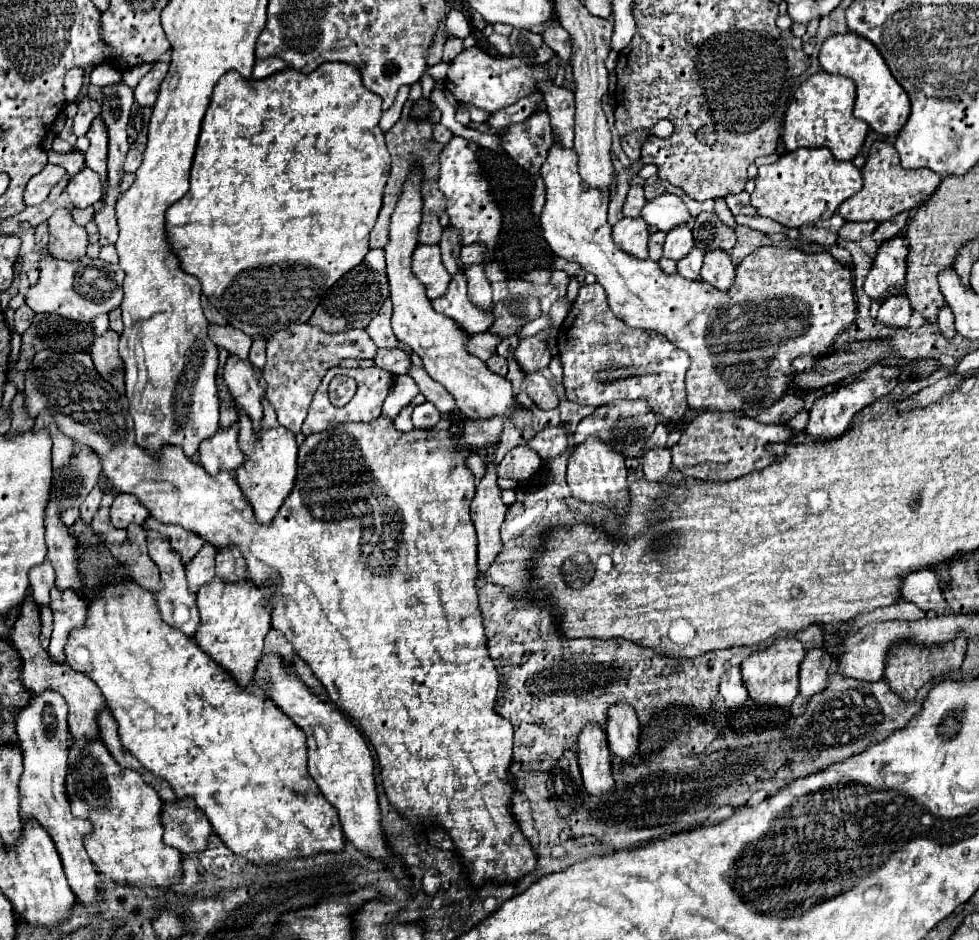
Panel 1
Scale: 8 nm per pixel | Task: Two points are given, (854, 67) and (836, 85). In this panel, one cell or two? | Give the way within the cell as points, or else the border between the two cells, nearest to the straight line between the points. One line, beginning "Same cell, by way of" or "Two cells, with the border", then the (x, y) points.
Two cells, with the border (821, 69), (830, 74), (840, 75), (853, 80), (856, 89), (853, 115), (857, 119), (867, 122), (870, 130)

